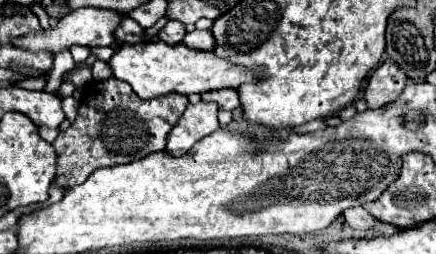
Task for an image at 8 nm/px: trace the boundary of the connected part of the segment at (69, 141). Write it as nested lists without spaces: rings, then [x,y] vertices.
[[[112,77],[106,79],[106,81],[88,83],[82,91],[82,101],[80,101],[76,121],[66,131],[60,131],[60,135],[52,143],[56,153],[58,153],[58,173],[56,173],[54,183],[62,189],[70,189],[74,185],[84,183],[94,169],[130,163],[130,161],[142,159],[150,153],[164,151],[166,149],[166,137],[168,137],[170,129],[182,117],[186,107],[188,107],[188,97],[184,97],[184,95],[164,95],[164,99],[146,101],[146,99],[140,99],[128,83],[112,79]]]

